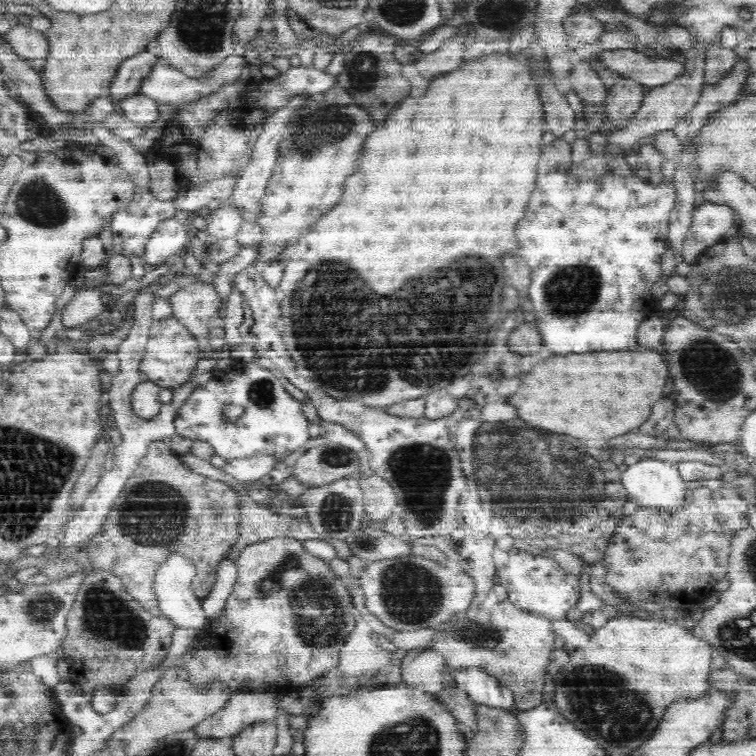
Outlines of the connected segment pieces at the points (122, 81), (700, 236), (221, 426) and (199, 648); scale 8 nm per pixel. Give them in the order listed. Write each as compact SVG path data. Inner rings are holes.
M148 51L126 58L120 63L114 78L110 80L108 91L108 97L110 96L114 102L112 115L126 117L125 110L121 107L121 100L139 93L143 78L148 76L157 59L155 51Z
M700 200L692 210L692 222L684 240L681 252L684 261L693 262L703 250L721 240L726 232L735 226L736 210L720 200Z
M248 364L246 368L234 372L232 370L232 378L228 380L228 372L226 372L226 380L222 384L222 374L216 372L215 376L210 379L204 386L198 387L187 398L187 401L174 412L174 425L176 433L180 437L190 438L193 441L207 440L215 450L215 454L224 459L234 458L234 456L248 456L248 454L260 454L260 452L273 452L273 454L283 454L287 456L292 450L296 450L298 446L302 446L309 438L309 421L302 413L302 404L282 386L282 382L276 378L276 374L272 374L266 368L260 368L258 364ZM232 402L245 408L245 413L238 420L238 424L227 424L222 421L220 416L220 406Z
M278 537L269 538L263 540L246 548L242 549L242 552L238 555L235 560L237 567L237 579L234 584L233 591L229 594L226 599L224 607L218 616L214 616L211 619L210 626L202 628L197 637L194 638L193 644L182 654L180 654L179 667L177 670L184 676L184 680L188 681L192 687L198 689L198 691L207 691L208 689L224 688L233 695L240 693L242 690L266 690L268 688L278 686L287 686L293 684L294 686L302 687L303 685L314 684L327 676L330 671L338 668L338 654L340 648L344 646L346 639L353 632L356 626L356 618L354 617L354 605L352 604L352 596L348 585L342 581L342 578L330 568L330 561L324 561L319 556L312 554L309 550L306 550L304 541L298 540L297 538L290 537Z

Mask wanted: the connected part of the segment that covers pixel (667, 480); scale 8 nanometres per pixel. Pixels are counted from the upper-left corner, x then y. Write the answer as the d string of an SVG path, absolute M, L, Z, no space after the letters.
M640 459L627 466L626 472L621 474L620 479L622 486L626 489L628 500L634 502L637 509L664 510L667 513L676 512L683 507L685 494L689 490L676 465L654 459Z

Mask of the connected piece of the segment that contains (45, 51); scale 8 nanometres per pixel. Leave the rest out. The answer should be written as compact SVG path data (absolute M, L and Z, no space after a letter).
M18 23L2 36L21 58L46 59L50 54L50 45L45 31L36 30L30 25L24 26Z

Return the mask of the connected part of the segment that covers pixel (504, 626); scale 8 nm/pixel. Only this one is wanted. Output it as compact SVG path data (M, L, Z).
M508 599L490 609L485 609L482 604L470 606L456 615L462 619L460 629L450 631L448 622L453 618L446 620L436 627L441 631L446 630L444 640L434 642L429 648L442 655L446 668L453 672L470 666L482 667L512 691L514 704L519 710L528 710L542 703L548 676L546 668L552 662L552 652L556 649L556 632L552 621L542 615L516 609Z

